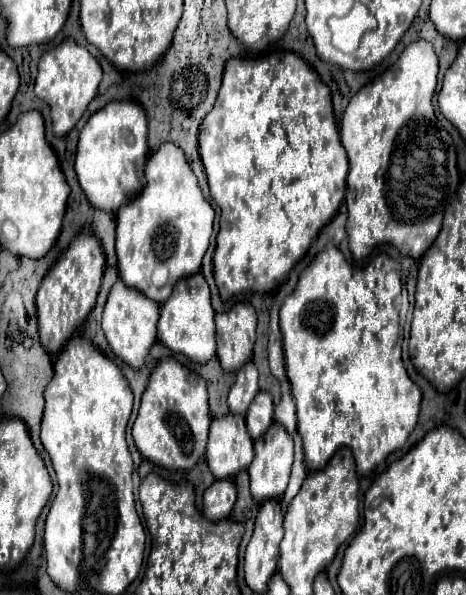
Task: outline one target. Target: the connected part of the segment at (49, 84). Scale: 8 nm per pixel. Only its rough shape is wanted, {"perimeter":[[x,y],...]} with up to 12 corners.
{"perimeter":[[72,37],[40,57],[34,91],[66,135],[96,97],[100,63]]}

